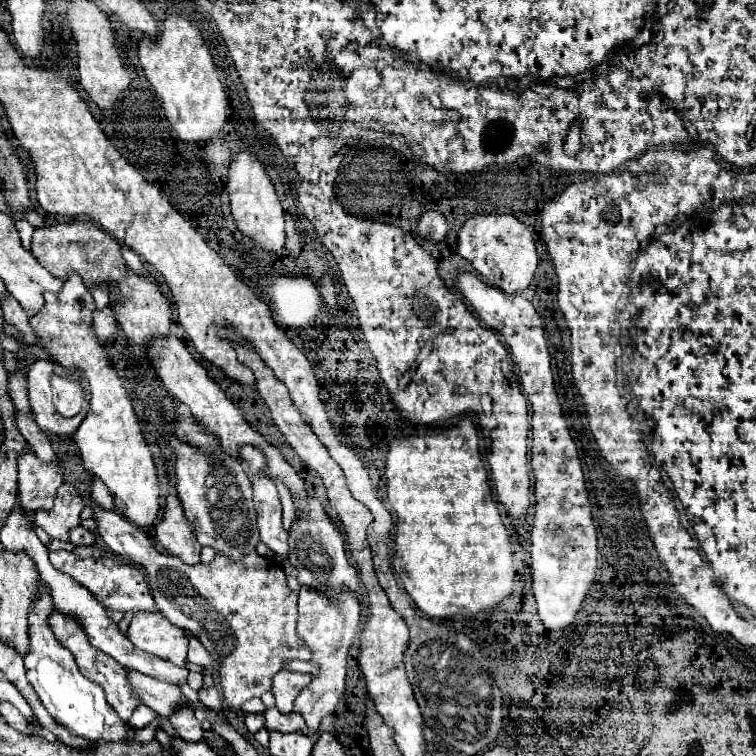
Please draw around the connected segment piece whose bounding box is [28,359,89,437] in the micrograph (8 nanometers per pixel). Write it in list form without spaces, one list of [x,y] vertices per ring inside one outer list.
[[[38,359],[30,365],[28,369],[30,407],[34,411],[34,421],[42,431],[58,437],[72,437],[88,413],[89,400],[86,399],[83,402],[85,405],[76,417],[70,417],[70,419],[60,417],[58,411],[54,409],[52,395],[50,395],[50,379],[54,373],[56,373],[56,365],[48,359]]]

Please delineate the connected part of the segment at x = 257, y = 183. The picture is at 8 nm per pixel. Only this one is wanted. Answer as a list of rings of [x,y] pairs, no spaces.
[[[240,153],[232,159],[228,171],[228,195],[232,219],[238,231],[258,243],[264,251],[280,253],[284,249],[284,211],[262,163],[256,161],[256,157],[250,153]]]

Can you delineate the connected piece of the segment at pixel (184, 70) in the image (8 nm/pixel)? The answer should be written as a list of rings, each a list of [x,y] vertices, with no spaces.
[[[168,17],[162,33],[158,37],[140,41],[138,57],[140,57],[140,65],[142,65],[150,85],[154,87],[156,95],[162,101],[162,107],[166,111],[166,119],[170,121],[170,125],[176,131],[180,141],[184,141],[184,143],[208,141],[222,129],[222,125],[226,121],[228,101],[226,101],[226,93],[218,81],[218,73],[216,73],[216,65],[212,61],[212,55],[210,55],[208,47],[204,45],[204,39],[202,39],[202,33],[198,31],[198,27],[194,27],[184,17]]]

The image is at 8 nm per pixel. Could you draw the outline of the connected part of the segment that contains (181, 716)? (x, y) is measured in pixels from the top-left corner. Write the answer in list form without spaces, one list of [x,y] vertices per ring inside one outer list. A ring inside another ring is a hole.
[[[178,705],[168,721],[172,723],[174,731],[184,739],[184,741],[200,741],[202,739],[202,725],[194,715],[194,709],[190,705]]]

